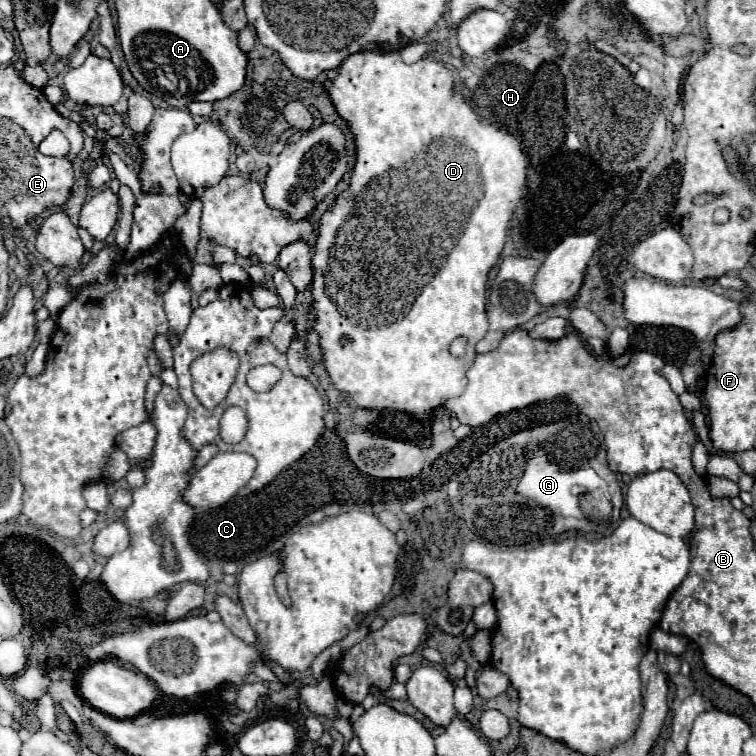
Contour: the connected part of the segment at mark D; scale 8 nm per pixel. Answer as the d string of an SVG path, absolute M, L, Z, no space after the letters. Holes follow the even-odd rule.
M400 51L352 53L338 67L338 77L332 81L328 95L330 95L330 101L336 113L346 121L354 137L356 161L350 171L348 189L338 193L334 205L320 217L320 225L318 225L320 233L318 233L318 239L314 245L314 257L312 257L314 303L312 303L310 313L316 317L312 325L320 335L320 347L324 351L324 367L330 373L330 379L336 385L336 389L348 393L356 401L356 405L366 407L366 409L398 409L398 411L412 413L416 417L424 417L432 409L440 407L444 399L462 395L466 387L466 371L472 367L474 357L476 357L474 347L488 331L488 319L486 319L488 271L500 259L504 239L508 235L508 227L514 217L516 205L524 197L528 161L522 153L520 141L512 133L480 117L478 111L470 105L470 101L454 87L452 71L442 61L436 61L432 57L422 57L420 61L406 65L400 57ZM344 335L350 337L348 345L340 345L340 337ZM456 337L468 339L466 353L462 357L454 357L448 351L450 343Z

